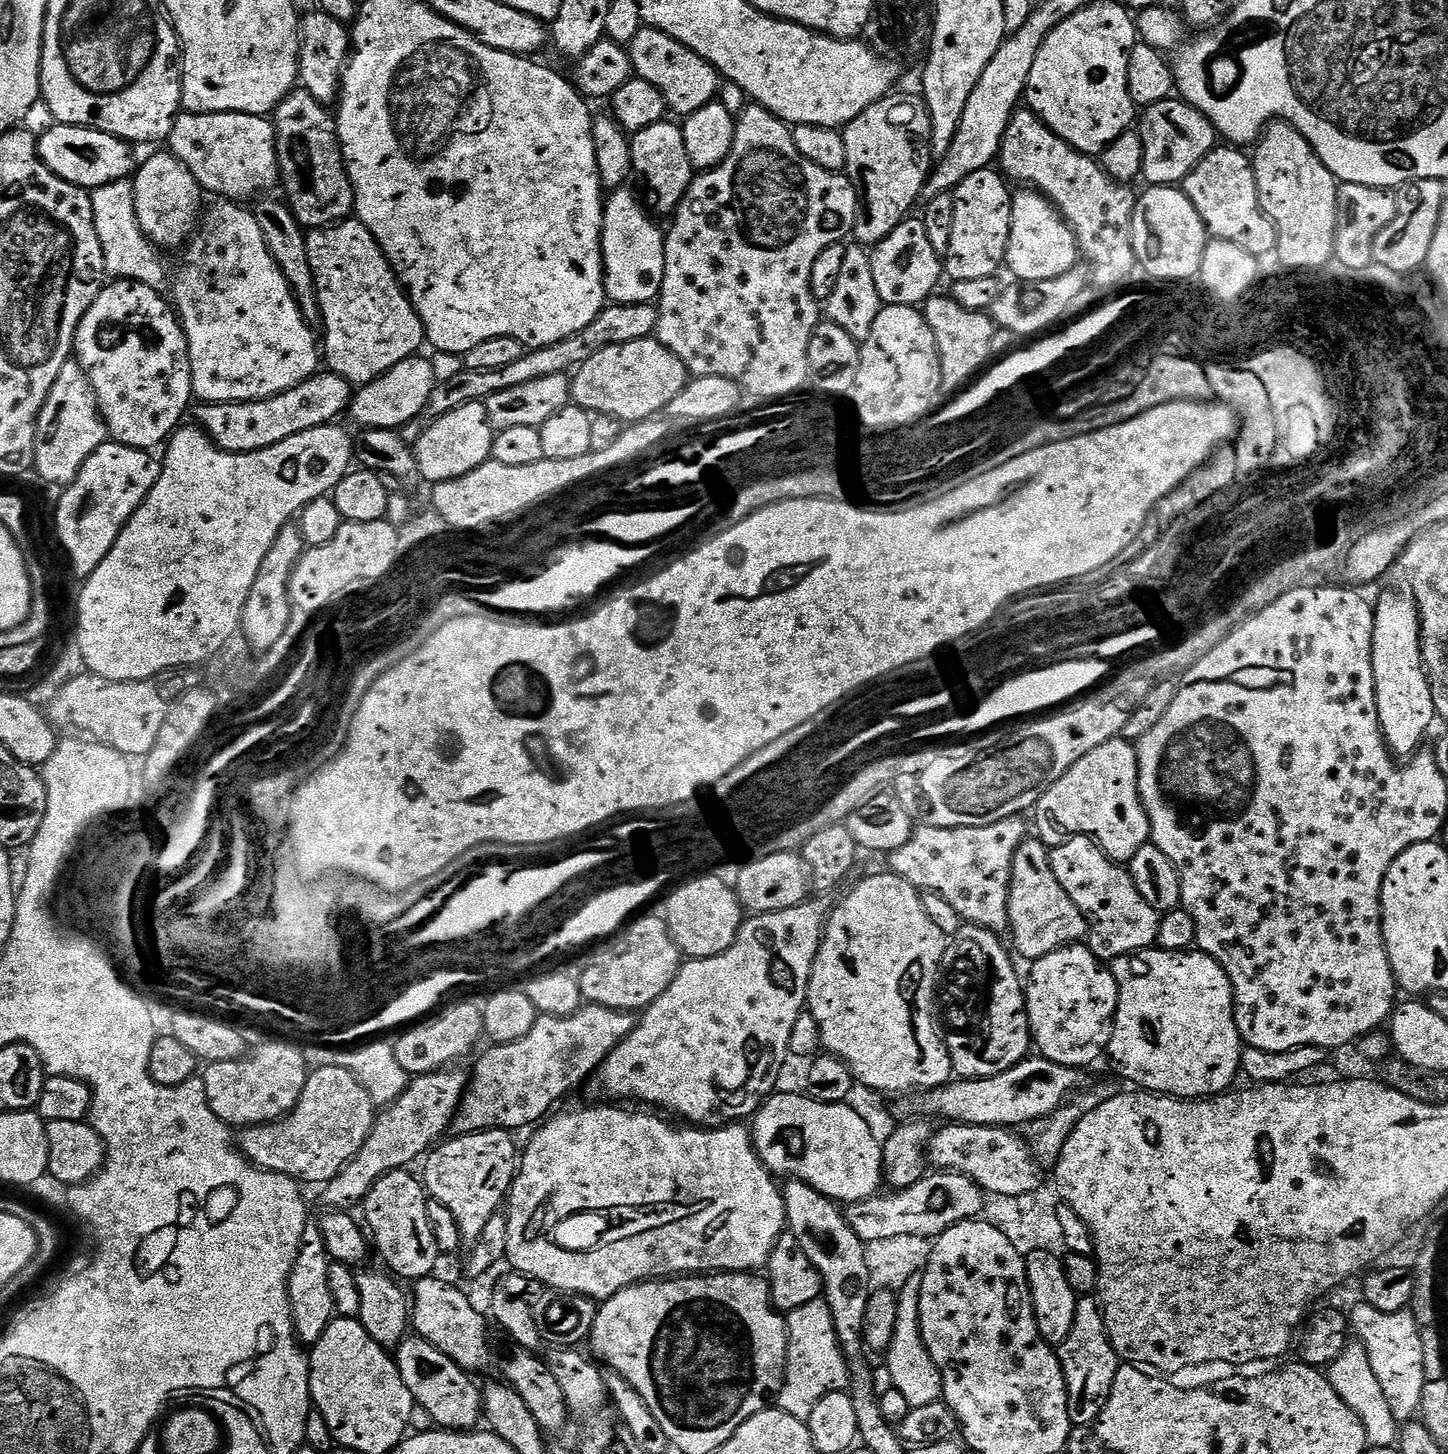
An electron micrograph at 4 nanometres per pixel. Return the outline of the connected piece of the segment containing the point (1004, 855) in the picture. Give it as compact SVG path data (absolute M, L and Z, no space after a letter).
M1011 816L990 826L917 827L906 846L891 852L890 871L918 890L946 898L958 910L961 921L1003 933L1008 928L1008 887L1014 854L1026 838L1022 821L1020 816Z

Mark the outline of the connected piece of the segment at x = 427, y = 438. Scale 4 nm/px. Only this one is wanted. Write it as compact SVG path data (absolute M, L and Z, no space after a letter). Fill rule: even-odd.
M470 402L466 406L458 406L458 410L450 410L450 414L429 424L422 438L418 438L414 445L419 479L429 480L429 485L435 486L470 474L470 470L490 459L493 435L494 429L488 421L483 402Z

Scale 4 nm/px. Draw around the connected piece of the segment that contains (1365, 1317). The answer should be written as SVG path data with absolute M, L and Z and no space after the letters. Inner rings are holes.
M1357 1302L1350 1311L1350 1328L1370 1358L1370 1370L1374 1370L1378 1386L1382 1386L1382 1394L1386 1394L1386 1402L1390 1402L1390 1411L1396 1421L1415 1421L1428 1379L1422 1362L1422 1334L1414 1314L1411 1310L1387 1312Z

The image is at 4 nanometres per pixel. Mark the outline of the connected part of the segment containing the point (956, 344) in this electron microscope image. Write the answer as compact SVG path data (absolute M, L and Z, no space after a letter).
M940 295L929 296L922 305L922 311L930 330L934 330L934 342L938 346L942 374L941 393L956 391L959 393L981 371L979 368L984 363L985 365L989 363L988 355L992 352L992 339L998 335L998 329L991 315L966 310L966 306L958 306L958 302L953 300L951 295Z

